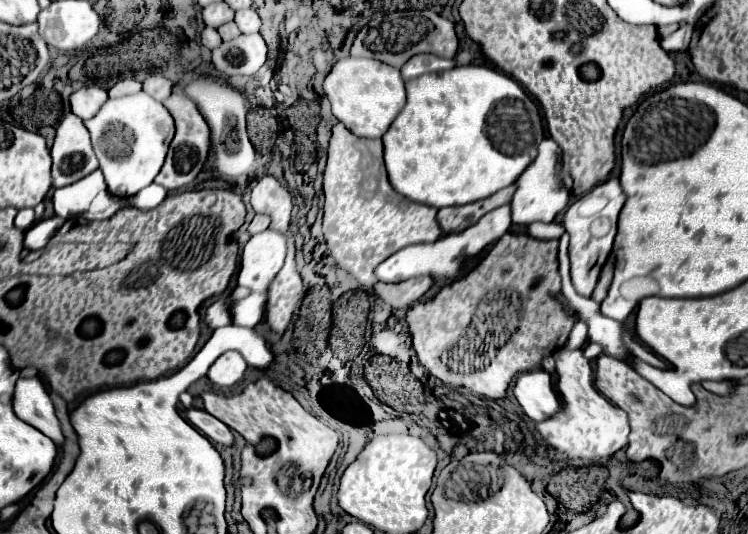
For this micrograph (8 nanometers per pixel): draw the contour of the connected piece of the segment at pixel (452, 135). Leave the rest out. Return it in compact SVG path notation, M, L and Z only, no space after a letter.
M486 65L454 67L442 73L428 73L406 81L408 103L386 131L384 163L392 187L404 197L440 207L468 205L510 187L522 175L524 167L536 159L536 143L546 139L538 105L522 89L518 81L506 73Z

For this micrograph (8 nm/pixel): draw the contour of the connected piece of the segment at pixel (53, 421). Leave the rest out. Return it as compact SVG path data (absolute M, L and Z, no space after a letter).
M38 375L30 379L18 379L14 389L14 413L22 421L28 421L38 431L48 435L56 445L64 443L58 417L54 415L52 399Z

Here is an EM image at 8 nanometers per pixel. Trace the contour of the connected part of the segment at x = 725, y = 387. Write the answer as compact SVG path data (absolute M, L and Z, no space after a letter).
M702 381L700 383L704 389L708 389L708 391L712 391L712 393L716 393L716 395L726 395L730 389L732 389L732 383L730 381Z

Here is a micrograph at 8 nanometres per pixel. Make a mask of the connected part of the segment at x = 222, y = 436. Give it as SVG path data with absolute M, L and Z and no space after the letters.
M186 409L184 411L186 419L200 431L204 433L208 439L216 441L216 443L222 443L222 445L232 445L234 437L230 433L230 429L218 421L216 417L212 417L210 413L206 413L204 409Z

